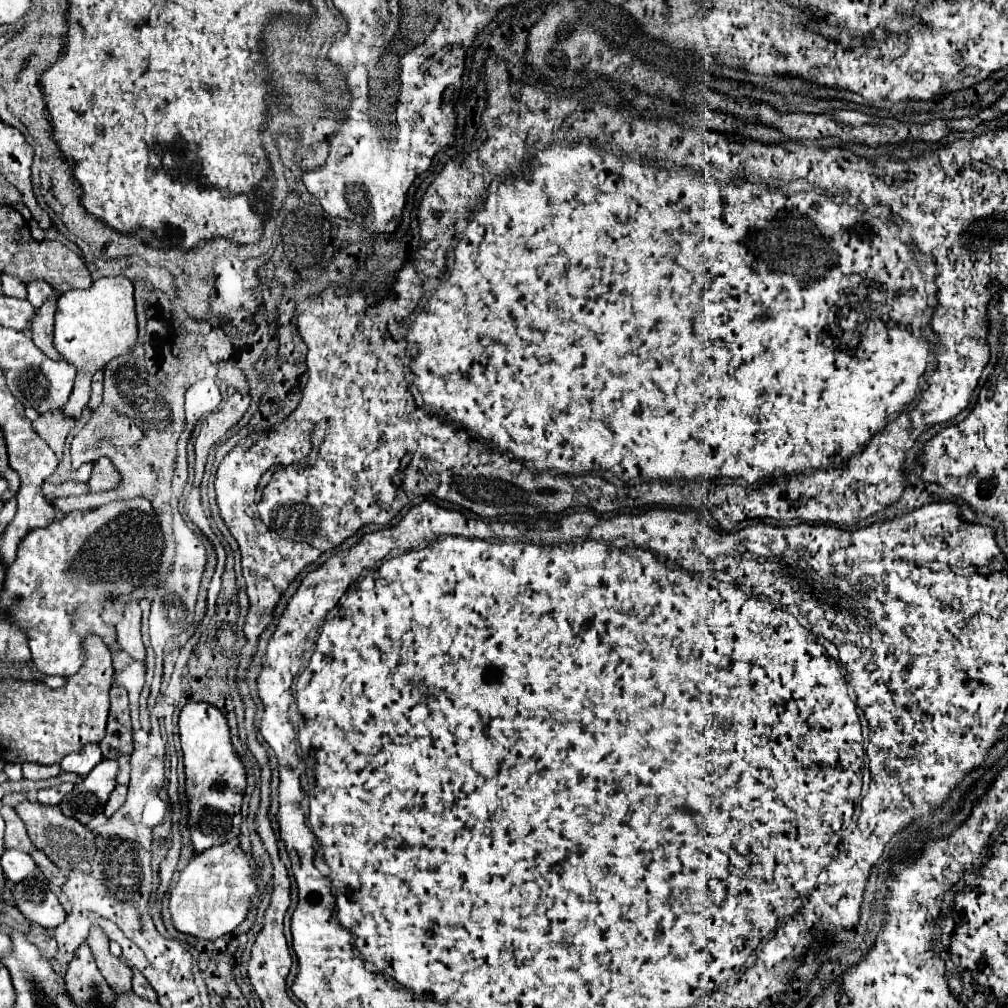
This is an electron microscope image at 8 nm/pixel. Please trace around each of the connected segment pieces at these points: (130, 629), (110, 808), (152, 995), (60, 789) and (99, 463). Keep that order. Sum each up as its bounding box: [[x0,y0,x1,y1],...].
[[116,600,144,660],[104,786,128,818],[132,968,158,1000],[38,784,74,804],[88,458,120,492]]

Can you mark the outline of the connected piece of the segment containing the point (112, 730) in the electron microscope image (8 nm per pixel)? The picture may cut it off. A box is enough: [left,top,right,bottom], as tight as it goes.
[100,684,132,758]

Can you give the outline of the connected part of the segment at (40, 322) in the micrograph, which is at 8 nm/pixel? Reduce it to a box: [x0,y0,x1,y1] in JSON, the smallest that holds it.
[30,298,60,360]

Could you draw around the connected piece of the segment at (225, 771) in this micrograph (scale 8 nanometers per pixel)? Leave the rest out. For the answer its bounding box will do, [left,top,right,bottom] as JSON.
[178,702,246,854]

